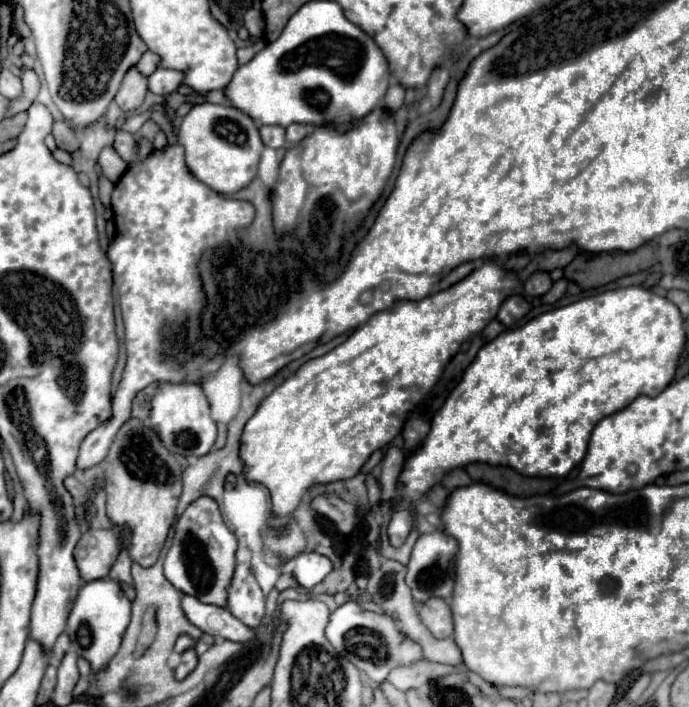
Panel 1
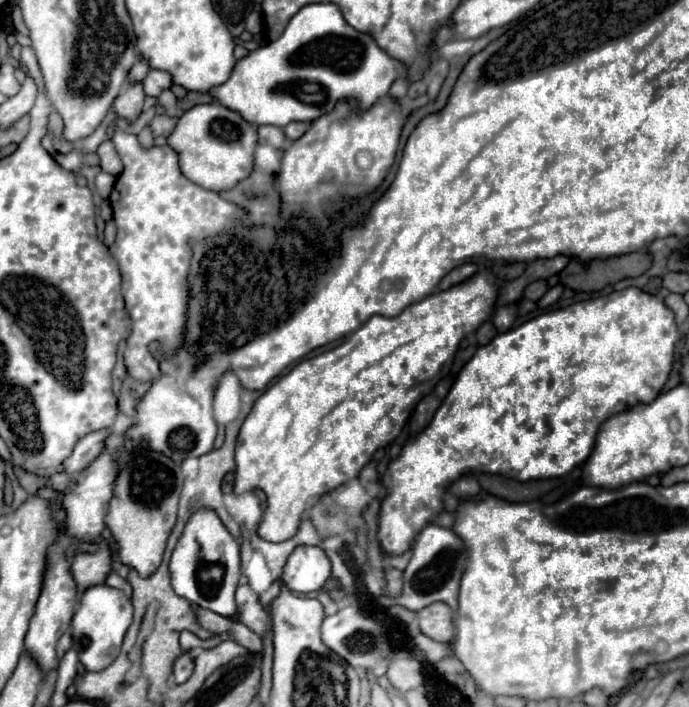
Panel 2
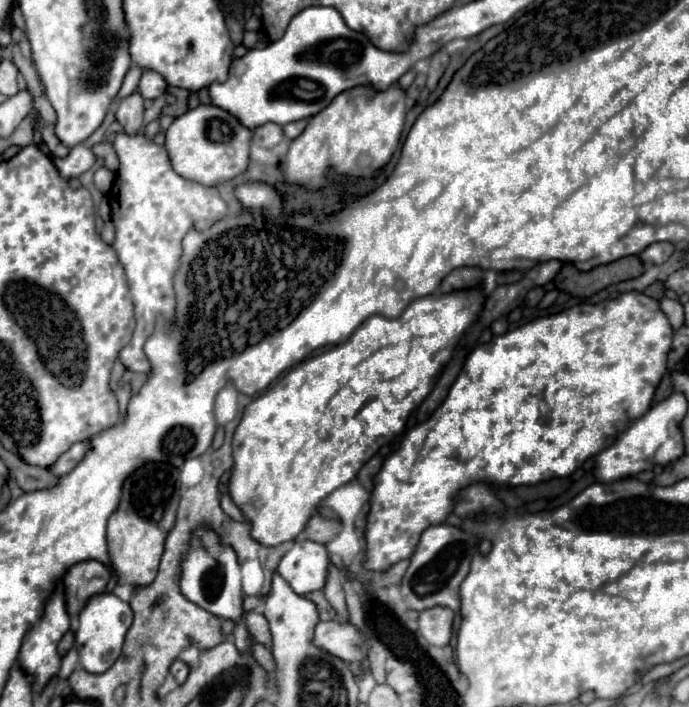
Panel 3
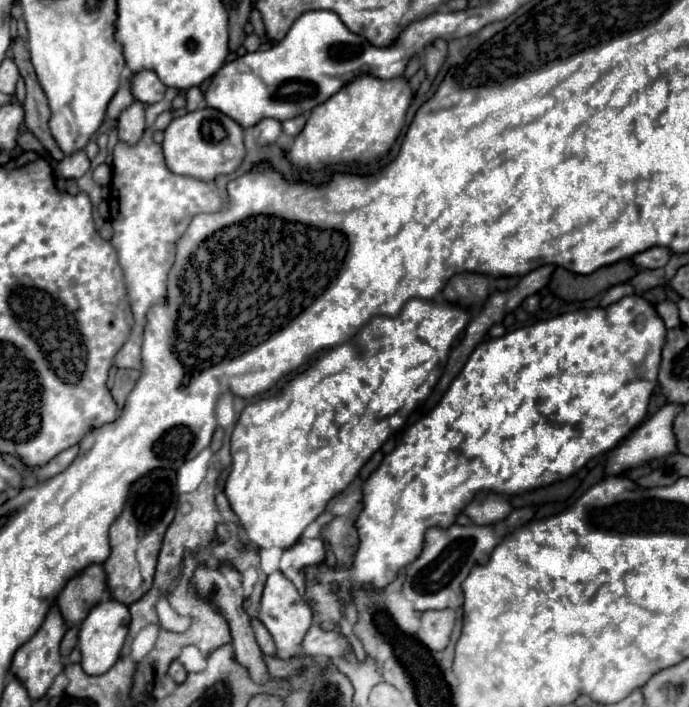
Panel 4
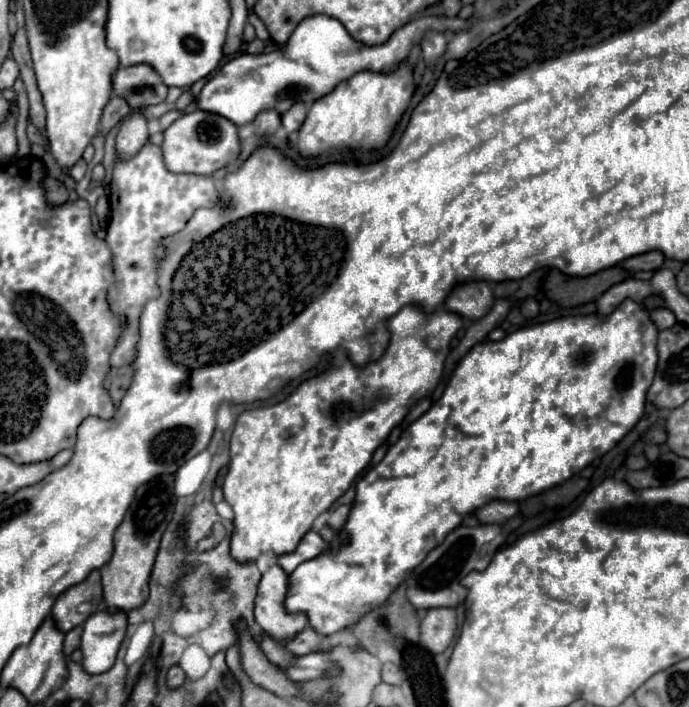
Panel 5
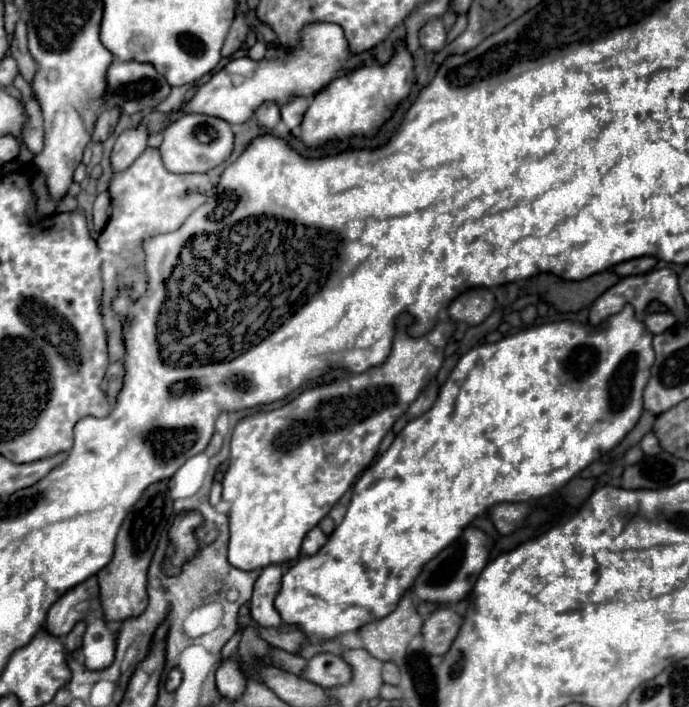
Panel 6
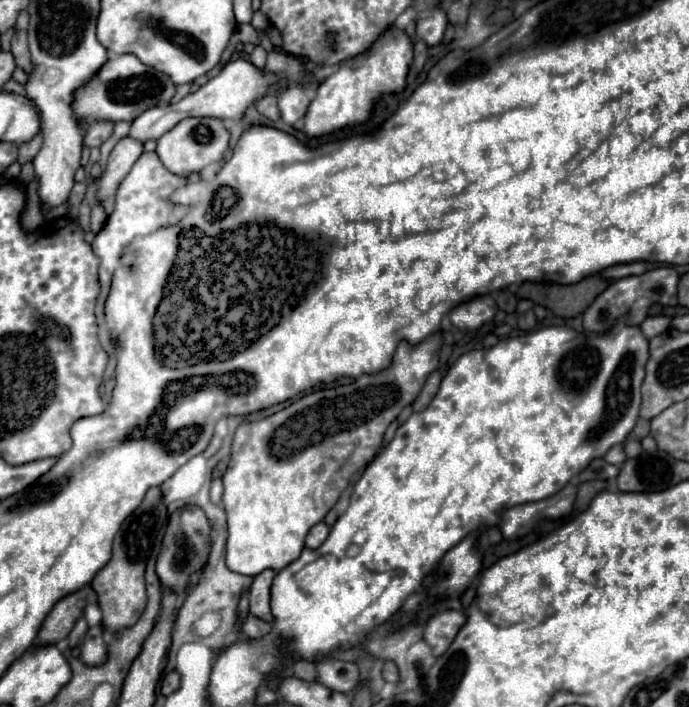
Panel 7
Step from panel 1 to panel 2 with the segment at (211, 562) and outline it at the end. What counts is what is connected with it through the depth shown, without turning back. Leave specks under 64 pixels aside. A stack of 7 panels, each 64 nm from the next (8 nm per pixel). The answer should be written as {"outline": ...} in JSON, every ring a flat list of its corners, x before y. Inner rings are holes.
{"outline":[[200,508,190,516,174,546,168,570,172,588,178,596,184,596,194,604,204,604,204,608,212,608,222,616,236,614,234,592,240,578,240,544,212,508]]}

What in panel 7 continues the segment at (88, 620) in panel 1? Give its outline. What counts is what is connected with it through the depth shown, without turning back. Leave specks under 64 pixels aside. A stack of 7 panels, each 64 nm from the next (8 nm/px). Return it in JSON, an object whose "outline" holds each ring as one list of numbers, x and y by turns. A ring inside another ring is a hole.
{"outline":[[102,624,88,628,84,644,82,644,82,660,88,666,100,666,108,658,108,646,104,644,104,628]]}

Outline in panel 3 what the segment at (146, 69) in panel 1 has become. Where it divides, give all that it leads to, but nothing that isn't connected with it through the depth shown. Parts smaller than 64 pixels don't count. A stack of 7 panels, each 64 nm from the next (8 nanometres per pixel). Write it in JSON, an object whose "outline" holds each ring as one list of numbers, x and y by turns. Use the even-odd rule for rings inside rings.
{"outline":[[130,66,130,70,128,70,128,74,126,74,126,78,124,78,124,84,122,84,116,100,122,100,124,96,128,96,128,94,132,94,132,92,136,90,142,72,144,72,144,70,142,70,140,66]]}

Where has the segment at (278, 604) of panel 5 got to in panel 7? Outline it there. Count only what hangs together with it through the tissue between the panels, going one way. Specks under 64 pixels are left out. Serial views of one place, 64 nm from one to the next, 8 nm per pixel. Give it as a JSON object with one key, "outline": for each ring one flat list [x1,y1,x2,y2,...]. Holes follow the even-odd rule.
{"outline":[[264,570,260,572,250,588,250,614,264,622,272,622,274,616,270,612,270,586,276,576,276,570]]}

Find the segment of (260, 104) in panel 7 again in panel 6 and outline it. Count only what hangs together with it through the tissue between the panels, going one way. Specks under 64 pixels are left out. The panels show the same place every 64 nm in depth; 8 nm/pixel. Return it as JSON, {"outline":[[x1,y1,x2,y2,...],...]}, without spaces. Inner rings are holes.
{"outline":[[268,102,268,104,262,104,258,110,256,110,256,122,264,128,274,128,278,122,280,122,280,110,276,104]]}

